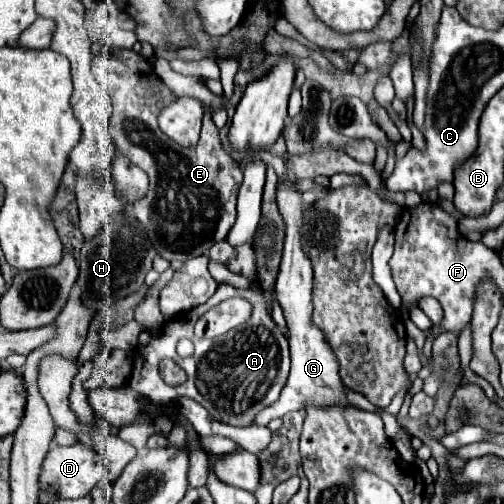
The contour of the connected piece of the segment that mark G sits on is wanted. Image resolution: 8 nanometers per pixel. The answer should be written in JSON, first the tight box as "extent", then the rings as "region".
{"extent":[255,170,349,426],"region":[[[287,170],[287,176],[279,180],[277,184],[277,206],[285,222],[285,246],[283,246],[283,258],[279,266],[279,276],[275,284],[275,294],[279,304],[283,306],[287,328],[291,332],[289,336],[289,348],[291,348],[291,374],[289,380],[275,404],[261,410],[255,418],[257,426],[267,426],[273,418],[281,418],[287,412],[305,408],[309,404],[341,404],[349,406],[343,394],[343,384],[337,370],[337,360],[331,352],[331,348],[325,342],[325,336],[315,324],[311,322],[311,284],[313,284],[313,268],[309,256],[303,252],[301,244],[301,226],[303,226],[303,194],[295,188],[297,176],[295,172]]]}

